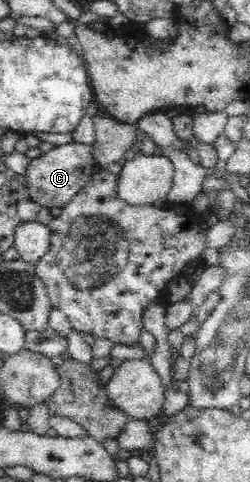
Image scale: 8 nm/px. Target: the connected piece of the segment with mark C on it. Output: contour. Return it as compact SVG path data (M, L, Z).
M80 142L57 145L50 151L41 153L36 159L31 159L24 174L30 200L49 209L63 209L94 175L95 165L91 146Z

